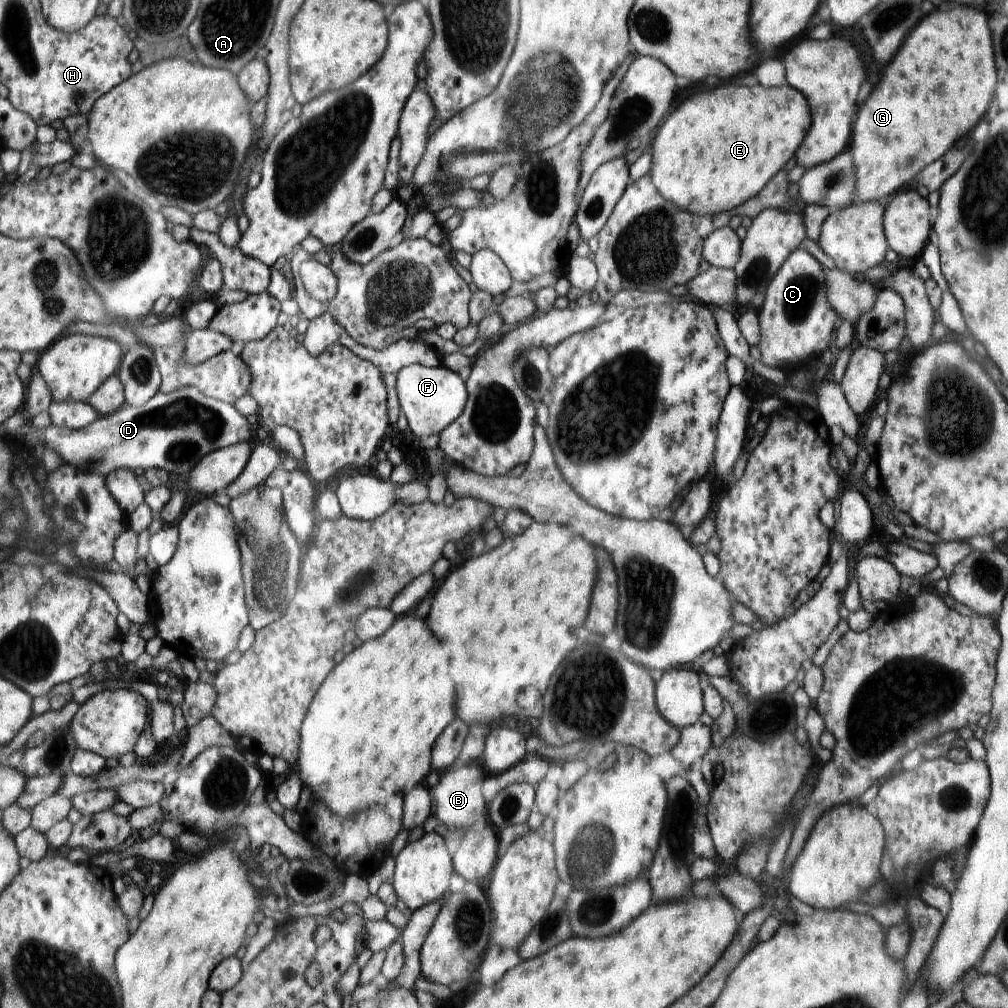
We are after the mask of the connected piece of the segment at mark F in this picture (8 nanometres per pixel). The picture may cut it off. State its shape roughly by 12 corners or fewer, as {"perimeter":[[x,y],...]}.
{"perimeter":[[406,365],[401,410],[422,440],[439,435],[469,400],[446,368]]}

